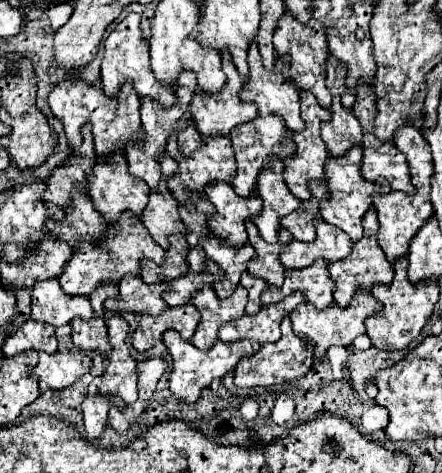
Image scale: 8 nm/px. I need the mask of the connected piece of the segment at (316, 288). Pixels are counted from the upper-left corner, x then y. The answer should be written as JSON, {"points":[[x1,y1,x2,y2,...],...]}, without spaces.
{"points":[[317,259,311,267,287,271,283,287,269,287,261,295,261,303,275,305,283,301,283,297,301,291,309,303,313,303,317,309,325,309,333,303,333,287,335,285,327,273,327,263,323,259]]}

